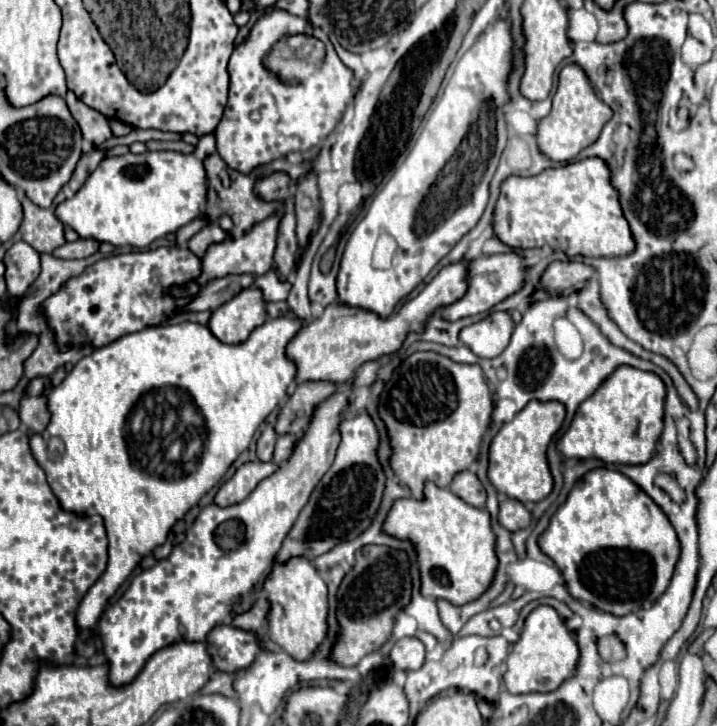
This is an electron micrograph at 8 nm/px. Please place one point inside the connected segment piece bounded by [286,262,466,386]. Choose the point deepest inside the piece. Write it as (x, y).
(331, 348)

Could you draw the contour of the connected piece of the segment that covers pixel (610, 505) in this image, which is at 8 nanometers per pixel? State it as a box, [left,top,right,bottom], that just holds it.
[538,468,680,616]

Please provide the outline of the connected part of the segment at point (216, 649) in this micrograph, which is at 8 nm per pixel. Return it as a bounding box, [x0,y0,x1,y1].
[206,624,260,672]

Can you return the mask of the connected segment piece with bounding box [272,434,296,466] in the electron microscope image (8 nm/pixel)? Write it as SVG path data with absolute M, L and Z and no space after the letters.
M284 434L284 436L278 436L278 442L276 442L276 448L274 448L274 464L282 464L290 454L292 454L292 448L294 448L294 442L296 438L290 436L290 434Z

